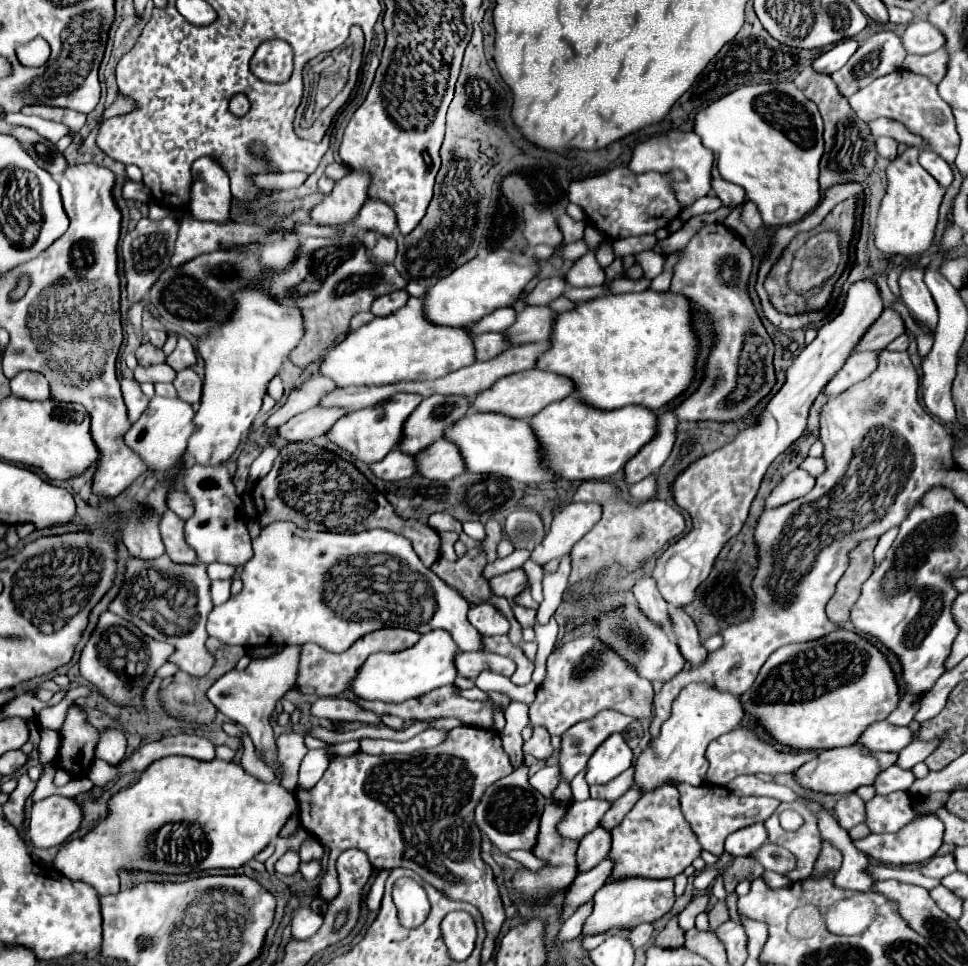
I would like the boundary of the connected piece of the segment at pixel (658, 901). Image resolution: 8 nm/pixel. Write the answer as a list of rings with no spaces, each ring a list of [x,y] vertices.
[[[636,876],[620,878],[596,892],[594,910],[584,924],[584,934],[606,932],[614,926],[634,928],[636,924],[642,924],[642,922],[654,922],[672,910],[674,900],[676,900],[674,880],[668,880],[668,878],[654,880],[654,878],[636,878]]]

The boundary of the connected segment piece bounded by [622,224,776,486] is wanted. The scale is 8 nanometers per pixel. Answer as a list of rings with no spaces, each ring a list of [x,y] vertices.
[[[708,224],[704,226],[692,240],[690,244],[682,250],[682,258],[676,264],[674,276],[672,276],[672,292],[684,294],[686,298],[690,298],[698,308],[704,308],[706,312],[710,312],[710,316],[716,322],[716,344],[708,356],[708,368],[704,370],[704,380],[700,382],[698,390],[692,392],[684,404],[680,408],[676,408],[674,412],[666,412],[660,414],[660,430],[658,436],[648,442],[648,446],[644,446],[644,450],[640,450],[640,454],[636,454],[626,466],[624,466],[624,476],[622,480],[632,486],[652,474],[656,474],[662,464],[666,462],[666,448],[672,448],[674,438],[676,438],[676,422],[680,420],[680,416],[694,416],[694,420],[738,420],[742,416],[746,416],[774,386],[776,378],[774,378],[774,366],[772,366],[772,358],[774,358],[774,342],[768,336],[766,328],[762,326],[760,314],[748,294],[748,282],[752,276],[752,252],[744,246],[742,240],[738,240],[732,230],[728,230],[724,224]]]

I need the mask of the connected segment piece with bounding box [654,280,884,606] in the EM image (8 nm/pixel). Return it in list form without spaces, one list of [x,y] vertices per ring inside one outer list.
[[[870,280],[854,282],[846,294],[840,314],[830,322],[826,322],[818,330],[818,336],[792,362],[792,366],[786,372],[784,386],[764,406],[762,414],[756,418],[756,426],[742,430],[736,438],[732,438],[720,450],[714,450],[712,454],[690,464],[676,478],[674,498],[678,506],[692,516],[692,530],[678,542],[674,542],[666,550],[666,554],[662,554],[656,560],[654,578],[666,602],[674,606],[686,606],[688,602],[692,602],[696,586],[702,580],[706,580],[708,570],[712,568],[712,562],[718,556],[718,552],[744,526],[750,504],[758,492],[758,486],[768,466],[794,440],[802,436],[812,402],[830,382],[830,378],[844,366],[846,358],[852,354],[852,346],[856,344],[856,338],[860,338],[860,334],[864,334],[864,330],[872,326],[872,322],[882,314],[882,310],[884,306],[882,306],[882,298],[876,284],[872,284]]]

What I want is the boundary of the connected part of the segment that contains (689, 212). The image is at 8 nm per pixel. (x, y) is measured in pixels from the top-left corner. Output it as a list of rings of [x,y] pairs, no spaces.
[[[704,196],[704,198],[700,198],[698,202],[694,202],[692,206],[684,208],[682,214],[680,214],[680,220],[686,222],[686,220],[690,220],[692,216],[706,214],[706,212],[714,212],[714,210],[718,210],[720,206],[722,206],[722,204],[720,204],[720,200],[718,200],[716,196]]]

